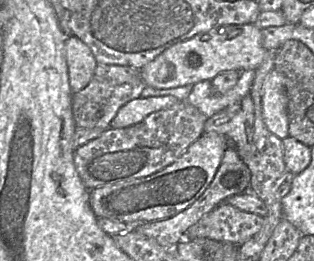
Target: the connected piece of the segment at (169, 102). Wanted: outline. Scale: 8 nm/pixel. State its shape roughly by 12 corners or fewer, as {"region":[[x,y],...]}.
{"region":[[174,96],[137,98],[122,106],[112,129],[133,126],[170,108]]}

